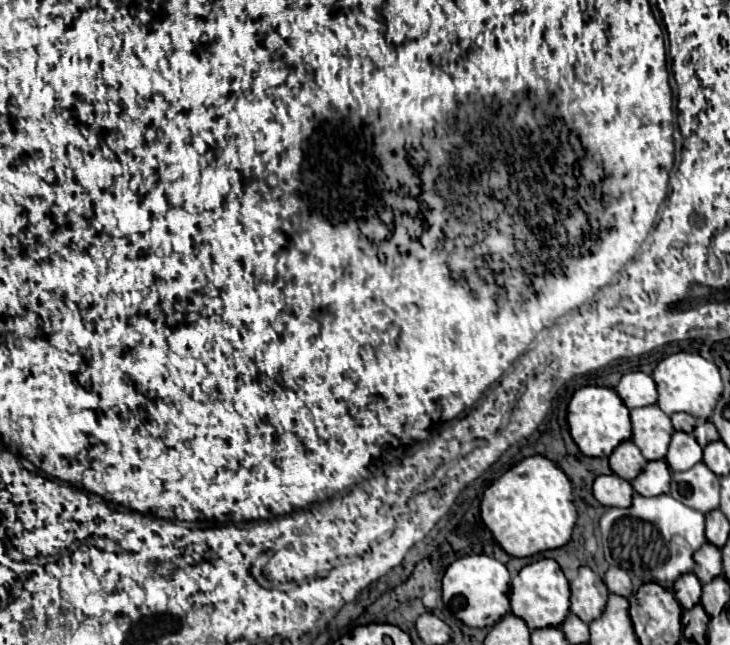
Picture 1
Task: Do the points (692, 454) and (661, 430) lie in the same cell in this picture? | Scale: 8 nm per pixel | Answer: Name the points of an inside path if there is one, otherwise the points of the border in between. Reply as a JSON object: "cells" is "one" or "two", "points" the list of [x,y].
{"cells":"two","points":[[665,459],[671,442],[672,434],[674,434],[675,431]]}

